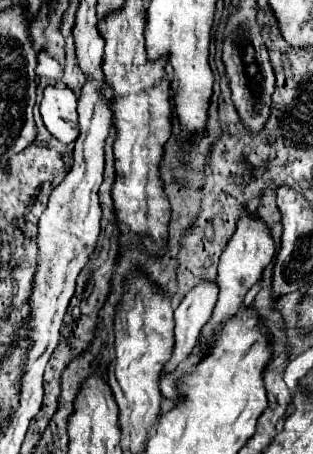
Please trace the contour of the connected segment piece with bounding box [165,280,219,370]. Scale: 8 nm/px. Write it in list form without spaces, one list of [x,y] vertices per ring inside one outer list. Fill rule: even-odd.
[[[201,280],[175,308],[175,350],[171,360],[167,362],[165,370],[173,370],[189,352],[193,350],[193,344],[197,344],[197,336],[201,334],[201,328],[205,322],[209,322],[209,316],[213,314],[215,302],[217,302],[217,284]]]

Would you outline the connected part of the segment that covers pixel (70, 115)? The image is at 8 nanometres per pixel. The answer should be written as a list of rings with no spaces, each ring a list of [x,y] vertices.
[[[47,86],[39,110],[45,128],[57,140],[61,140],[63,144],[77,140],[77,96],[67,86]]]

